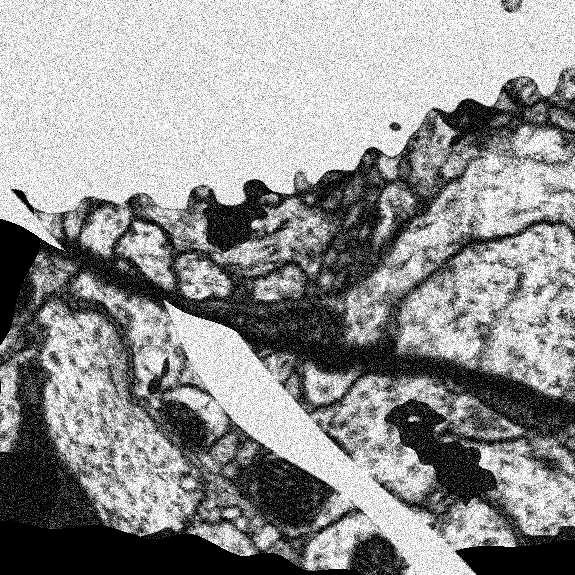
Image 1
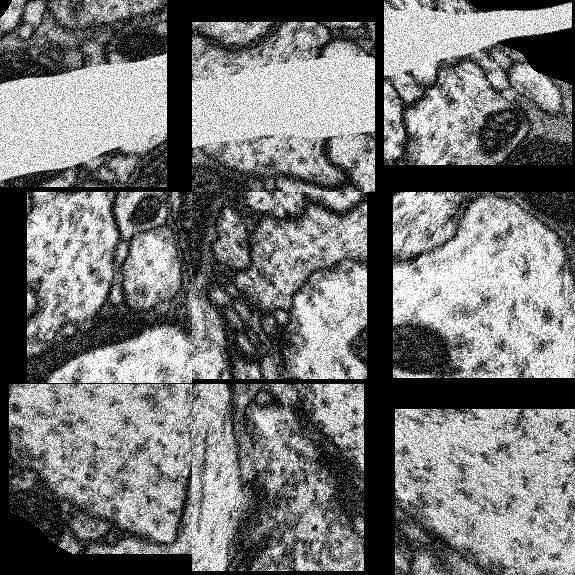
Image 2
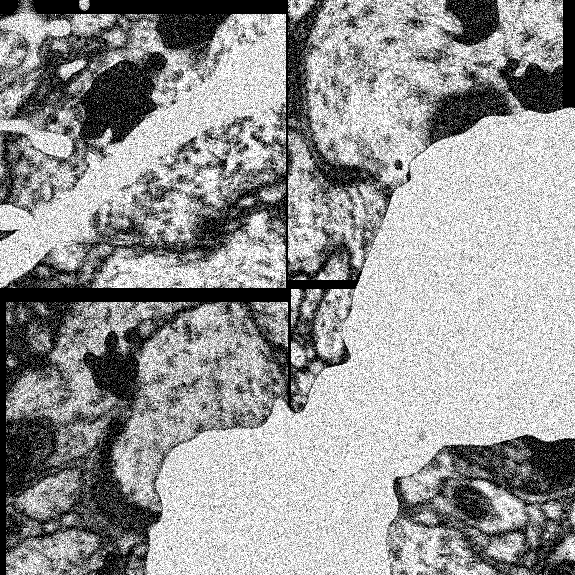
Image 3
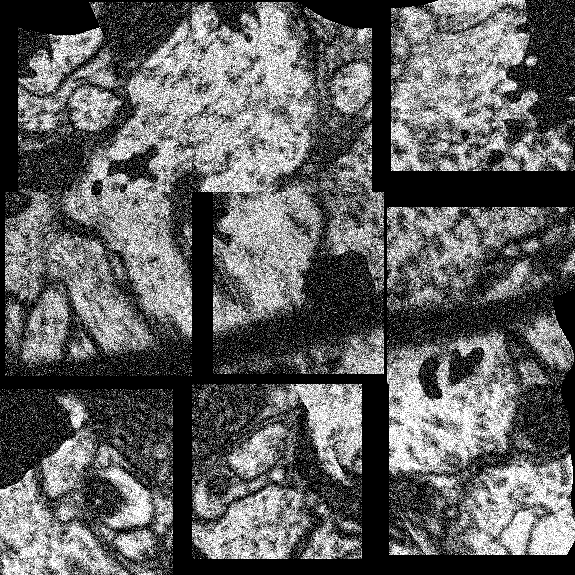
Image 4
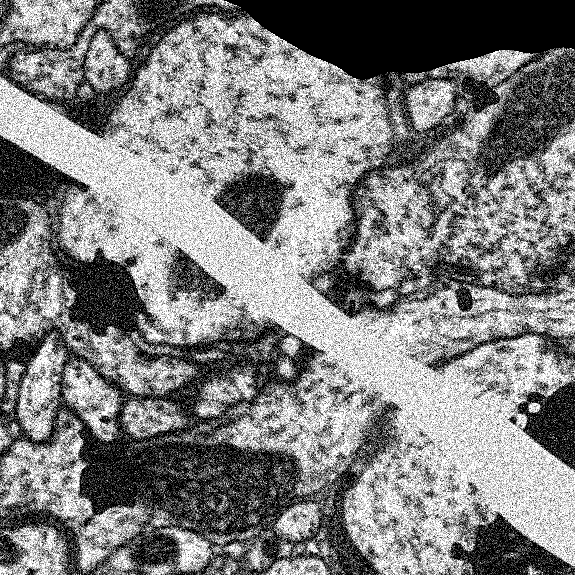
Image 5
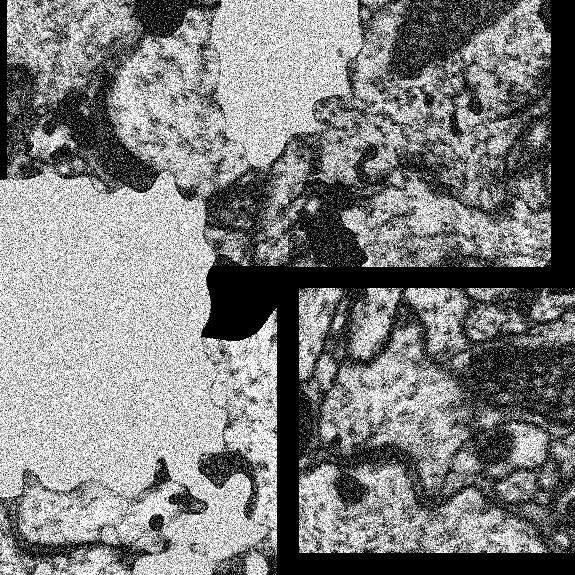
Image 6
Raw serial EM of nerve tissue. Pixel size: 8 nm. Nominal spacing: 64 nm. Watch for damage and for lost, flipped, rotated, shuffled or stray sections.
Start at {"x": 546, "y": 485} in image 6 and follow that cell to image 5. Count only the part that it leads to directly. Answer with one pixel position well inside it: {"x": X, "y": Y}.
{"x": 212, "y": 574}

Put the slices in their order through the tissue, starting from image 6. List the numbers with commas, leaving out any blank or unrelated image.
6, 5, 3, 4, 2, 1

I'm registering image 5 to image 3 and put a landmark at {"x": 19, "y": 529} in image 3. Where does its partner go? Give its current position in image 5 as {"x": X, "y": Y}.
{"x": 279, "y": 552}

